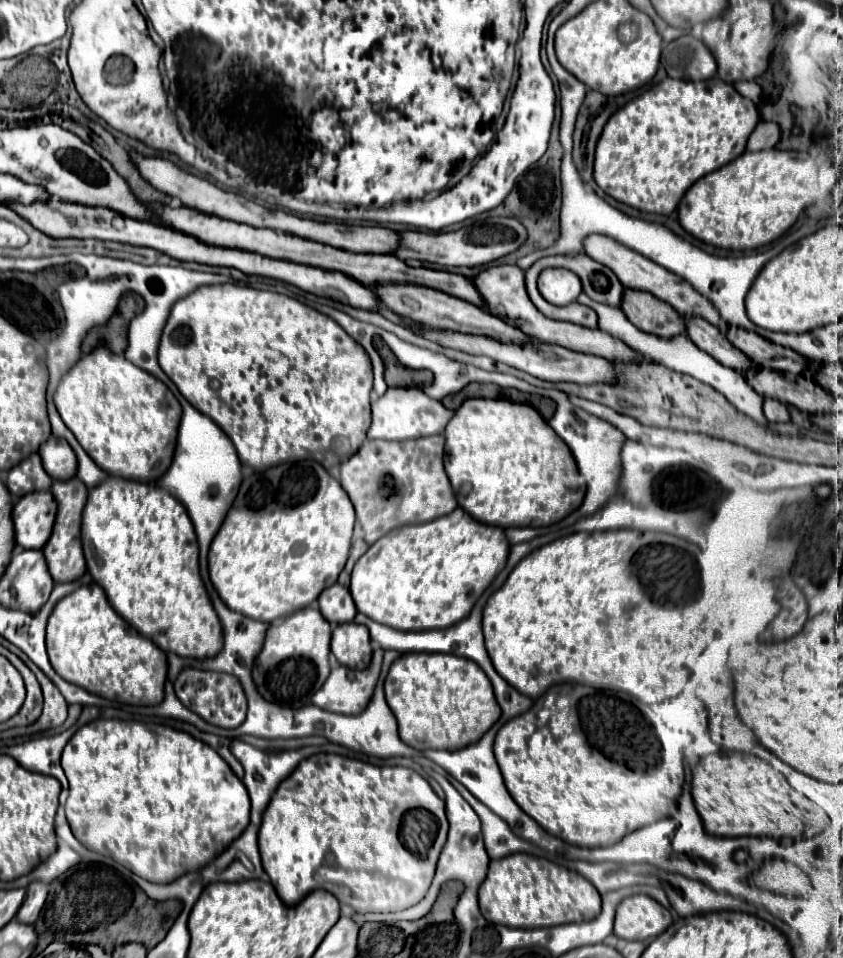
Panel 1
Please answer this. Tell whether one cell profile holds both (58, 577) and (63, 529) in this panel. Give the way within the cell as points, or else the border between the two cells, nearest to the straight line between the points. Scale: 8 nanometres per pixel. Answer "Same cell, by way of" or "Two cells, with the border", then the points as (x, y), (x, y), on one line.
Same cell, by way of (56, 574), (58, 555)

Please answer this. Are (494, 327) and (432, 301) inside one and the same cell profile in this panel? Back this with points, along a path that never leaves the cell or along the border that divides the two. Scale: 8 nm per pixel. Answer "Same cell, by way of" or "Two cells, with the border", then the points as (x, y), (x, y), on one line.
Same cell, by way of (461, 315)

